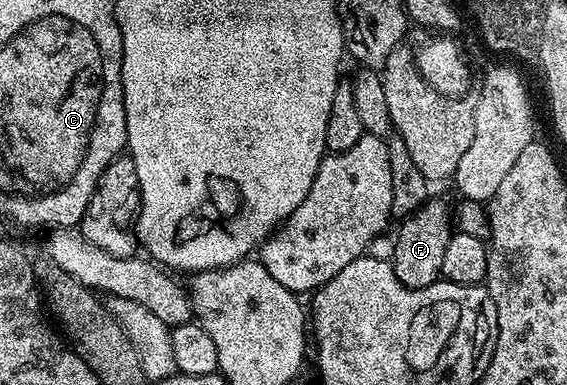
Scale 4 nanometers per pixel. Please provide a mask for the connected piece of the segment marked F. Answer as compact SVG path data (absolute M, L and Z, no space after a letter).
M431 196L417 212L402 219L398 225L399 235L395 238L393 265L401 284L416 290L440 281L445 264L445 248L449 248L449 240L453 233L452 207L447 207L445 199Z

